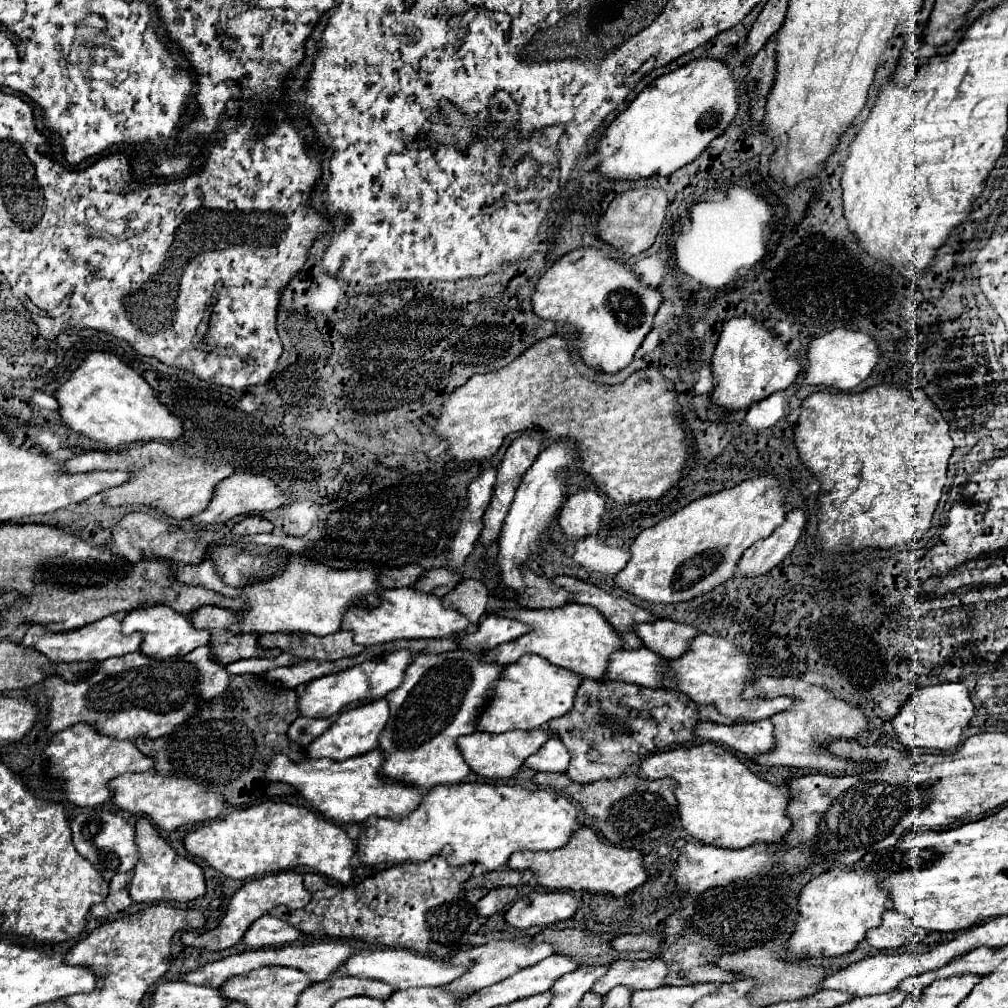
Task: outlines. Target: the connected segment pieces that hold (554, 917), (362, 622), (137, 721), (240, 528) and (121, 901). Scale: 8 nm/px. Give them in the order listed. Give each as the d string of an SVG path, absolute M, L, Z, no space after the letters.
M567 891L529 893L521 897L507 913L505 921L517 929L543 927L559 921L567 921L577 911L577 899Z
M383 589L379 609L347 609L343 629L353 631L353 641L371 647L397 639L439 639L467 631L471 623L453 609L445 609L439 597L423 595L415 589Z
M199 647L185 657L169 657L169 659L151 659L141 655L139 651L127 653L123 657L113 657L97 663L89 673L85 673L77 681L65 681L63 677L47 677L43 681L45 695L49 697L49 713L47 713L47 731L59 733L75 723L87 723L97 733L113 739L129 739L135 741L139 737L157 739L171 733L179 723L187 721L197 711L197 703L201 699L213 699L225 693L229 685L229 673L223 665L209 657L207 647Z
M249 515L233 527L235 535L257 535L257 533L271 533L271 531L273 531L273 523L269 519L263 519L261 515Z
M119 873L111 879L111 889L109 889L109 895L103 903L99 905L93 905L91 907L91 915L93 917L109 917L113 913L119 913L119 911L125 911L129 905L131 905L131 897L125 889L125 885L129 883L131 879L131 873Z

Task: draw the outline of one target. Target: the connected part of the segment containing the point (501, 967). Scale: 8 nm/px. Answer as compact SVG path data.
M491 941L487 945L481 947L473 947L467 951L457 953L451 963L453 965L467 965L467 973L463 973L463 977L457 977L455 981L451 981L451 985L445 985L445 989L451 989L453 993L475 993L479 989L485 989L489 985L495 985L507 977L511 977L513 973L517 973L519 969L531 967L539 961L543 961L545 957L553 955L555 949L549 943L533 943L533 941Z

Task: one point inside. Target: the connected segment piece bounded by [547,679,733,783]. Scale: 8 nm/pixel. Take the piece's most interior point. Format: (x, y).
(645, 720)

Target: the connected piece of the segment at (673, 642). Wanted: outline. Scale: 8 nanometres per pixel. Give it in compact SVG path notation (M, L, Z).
M669 619L635 625L635 633L639 633L639 639L647 649L667 659L681 657L689 649L689 639L697 635L693 627Z

